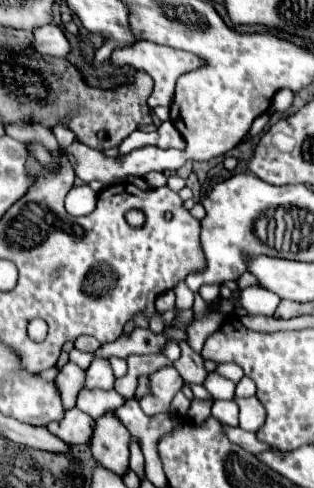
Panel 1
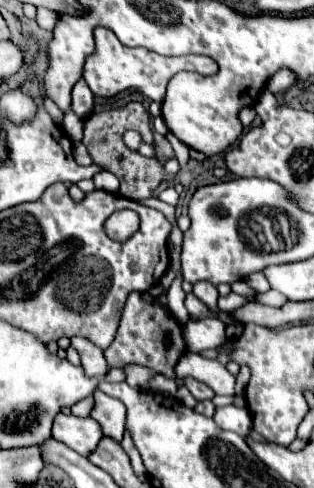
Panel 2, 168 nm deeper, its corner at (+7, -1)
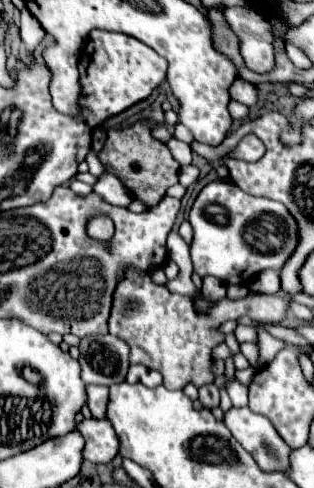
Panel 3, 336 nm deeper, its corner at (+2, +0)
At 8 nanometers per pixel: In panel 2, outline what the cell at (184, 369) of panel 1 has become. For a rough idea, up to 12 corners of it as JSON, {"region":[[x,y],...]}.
{"region":[[194,377],[184,379],[186,387],[198,401],[212,399],[212,389]]}

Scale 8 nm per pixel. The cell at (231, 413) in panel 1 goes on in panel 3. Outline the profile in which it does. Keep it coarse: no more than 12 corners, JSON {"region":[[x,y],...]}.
{"region":[[231,408],[225,426],[265,472],[289,472],[291,446],[269,418]]}

